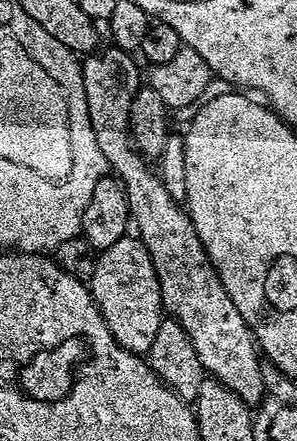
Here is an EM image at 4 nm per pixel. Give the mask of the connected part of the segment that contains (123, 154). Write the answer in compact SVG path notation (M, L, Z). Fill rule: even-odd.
M113 45L104 47L87 54L81 60L84 97L88 101L88 117L92 121L92 133L96 133L96 141L100 144L107 164L112 168L122 188L126 190L130 217L133 226L135 228L138 226L137 238L141 239L148 249L148 257L160 281L162 310L179 323L184 333L188 333L192 341L192 349L196 349L196 357L200 357L203 372L217 379L219 383L228 385L228 389L232 389L232 393L236 393L236 397L243 399L247 405L257 405L262 402L266 390L264 381L260 381L260 365L263 360L260 358L254 335L250 332L250 327L244 321L244 317L240 317L240 309L236 309L232 297L228 297L185 206L172 199L171 194L162 184L159 172L153 166L150 168L146 164L149 163L147 156L134 146L134 137L130 134L130 110L132 109L132 97L138 92L140 86L138 67L134 64L135 56Z

